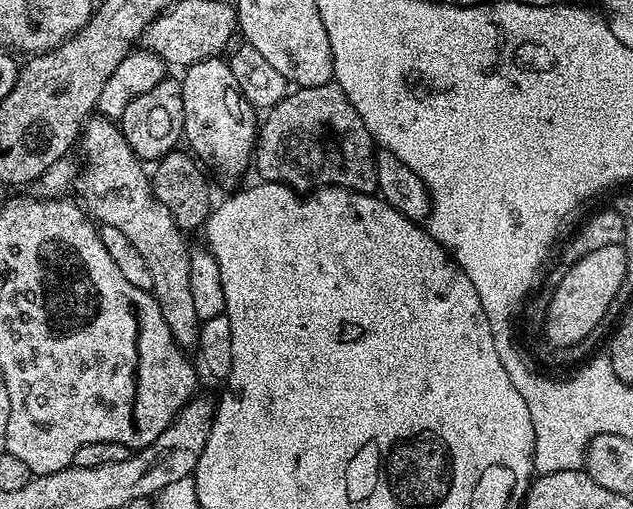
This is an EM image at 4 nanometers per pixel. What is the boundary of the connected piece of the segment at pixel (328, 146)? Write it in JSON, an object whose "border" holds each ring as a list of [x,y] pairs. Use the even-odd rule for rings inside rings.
{"border":[[[327,82],[321,86],[301,86],[293,89],[279,102],[279,104],[277,104],[277,106],[273,106],[271,110],[263,115],[262,121],[258,126],[258,137],[256,139],[256,148],[254,151],[254,170],[256,166],[257,172],[260,173],[260,175],[258,175],[259,181],[277,182],[297,192],[312,192],[317,188],[339,186],[342,190],[357,190],[360,194],[376,194],[378,191],[378,168],[376,167],[377,149],[377,143],[374,141],[371,132],[366,128],[362,116],[358,116],[354,104],[350,104],[346,92],[342,92],[340,86],[332,82]]]}

